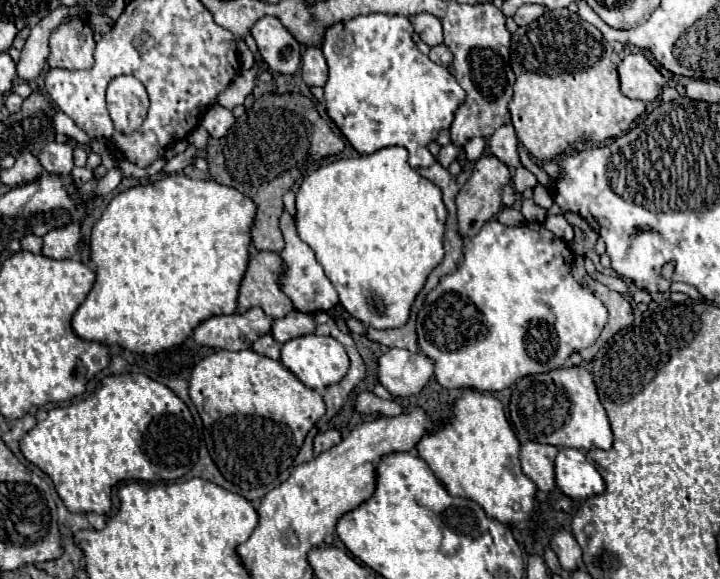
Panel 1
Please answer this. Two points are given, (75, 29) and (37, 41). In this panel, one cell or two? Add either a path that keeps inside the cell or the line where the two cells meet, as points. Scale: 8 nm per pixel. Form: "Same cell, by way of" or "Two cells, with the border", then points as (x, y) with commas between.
Two cells, with the border (47, 68), (47, 59), (50, 55), (49, 39), (52, 32), (57, 30), (60, 24), (63, 24), (67, 19), (78, 17), (85, 21), (88, 20)

